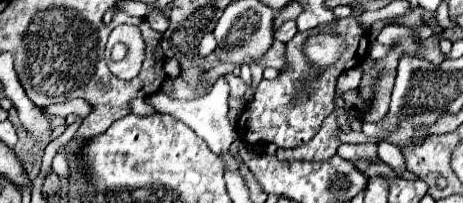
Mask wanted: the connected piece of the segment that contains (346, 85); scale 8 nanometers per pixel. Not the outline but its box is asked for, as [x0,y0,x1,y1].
[336,66,363,92]

